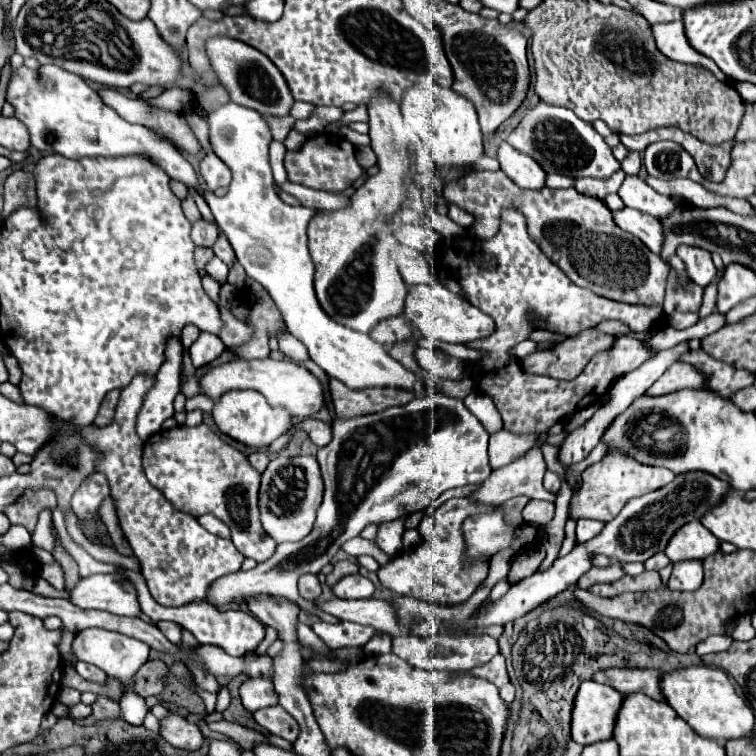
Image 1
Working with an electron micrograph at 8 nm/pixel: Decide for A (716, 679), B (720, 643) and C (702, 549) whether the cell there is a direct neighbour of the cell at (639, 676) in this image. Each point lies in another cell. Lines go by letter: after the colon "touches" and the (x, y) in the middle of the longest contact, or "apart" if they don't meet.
A: touches (661, 687)
B: apart
C: apart

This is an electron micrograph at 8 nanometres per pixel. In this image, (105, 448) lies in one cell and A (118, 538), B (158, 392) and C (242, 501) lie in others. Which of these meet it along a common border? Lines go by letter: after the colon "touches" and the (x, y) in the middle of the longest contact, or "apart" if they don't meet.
A: touches (119, 525)
B: touches (139, 408)
C: touches (159, 489)

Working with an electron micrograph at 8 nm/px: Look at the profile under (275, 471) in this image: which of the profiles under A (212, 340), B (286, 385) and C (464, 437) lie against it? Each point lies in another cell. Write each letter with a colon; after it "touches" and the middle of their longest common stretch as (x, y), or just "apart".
A: apart
B: apart
C: touches (317, 508)

